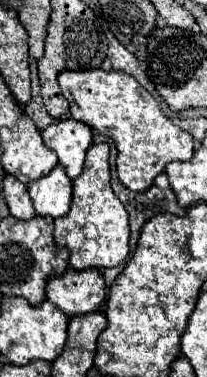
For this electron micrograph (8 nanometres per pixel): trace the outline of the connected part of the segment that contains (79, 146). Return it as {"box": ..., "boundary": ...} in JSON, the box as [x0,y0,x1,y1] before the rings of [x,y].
{"box":[41,118,93,180],"boundary":[[[67,118],[53,122],[49,128],[41,132],[41,136],[45,146],[57,154],[59,164],[65,168],[67,176],[75,180],[81,174],[85,154],[93,144],[91,128],[83,122]]]}

